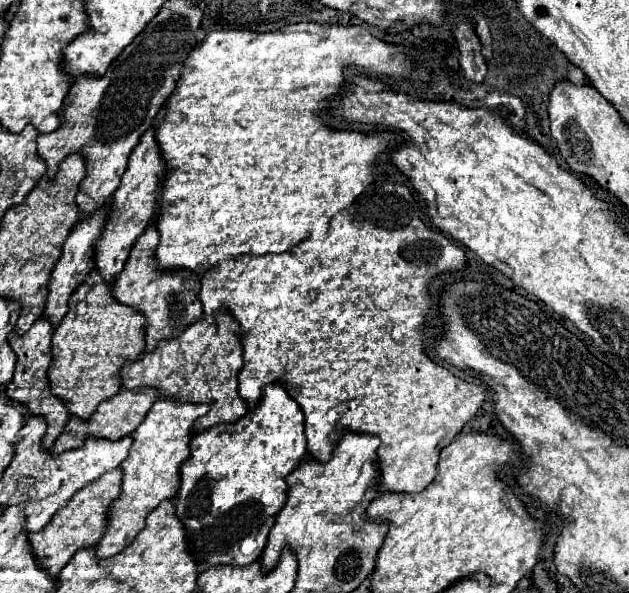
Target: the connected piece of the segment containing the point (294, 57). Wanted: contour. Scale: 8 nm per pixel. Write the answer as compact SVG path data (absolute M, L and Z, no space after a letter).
M296 23L296 25L286 25L274 33L254 33L246 29L222 29L222 31L210 31L204 41L192 49L192 53L186 57L180 79L176 81L176 89L164 103L164 109L158 117L156 123L156 141L160 147L160 155L166 163L166 179L162 183L162 191L158 197L158 215L156 215L156 229L160 233L160 241L156 245L154 257L158 263L160 271L180 271L186 269L194 275L202 275L204 269L214 267L216 263L224 259L238 259L242 255L278 255L288 251L290 247L298 245L310 235L324 235L328 229L330 219L342 211L344 207L350 207L352 201L372 183L372 171L376 167L378 155L392 143L398 143L398 135L390 131L380 131L376 135L364 135L364 133L354 133L354 131L332 131L326 125L326 117L322 113L322 105L338 95L340 85L344 81L342 67L352 65L360 73L384 73L392 79L410 79L414 83L426 83L430 79L430 73L422 69L414 69L414 63L410 59L410 53L414 49L396 47L388 45L376 37L372 37L368 31L364 31L358 25L318 25L318 23Z

